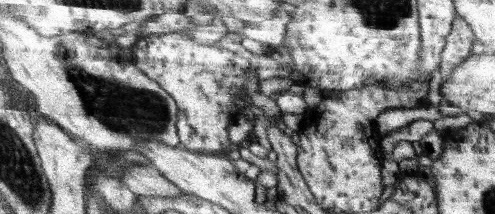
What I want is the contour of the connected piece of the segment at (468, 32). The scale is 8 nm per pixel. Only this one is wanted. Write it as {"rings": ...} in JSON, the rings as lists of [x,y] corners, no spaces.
{"rings":[[[459,16],[454,20],[451,34],[442,52],[440,73],[442,80],[447,82],[455,69],[473,55],[473,44],[478,40],[470,22]]]}

